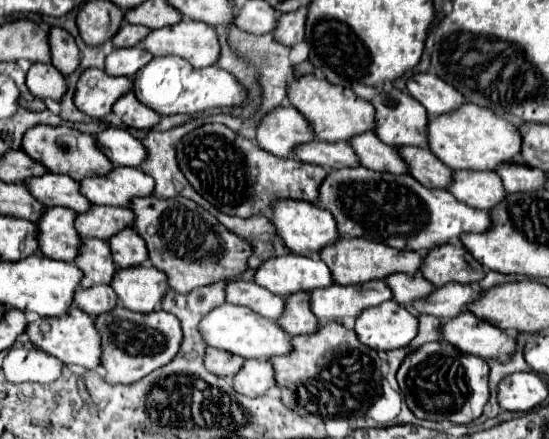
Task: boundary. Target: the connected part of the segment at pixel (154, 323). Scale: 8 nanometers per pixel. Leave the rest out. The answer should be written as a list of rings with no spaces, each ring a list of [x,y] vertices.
[[[116,306],[112,312],[96,316],[96,328],[102,336],[102,366],[100,372],[108,382],[130,384],[156,368],[166,366],[182,346],[182,328],[174,314],[164,310],[138,314],[128,308]]]

